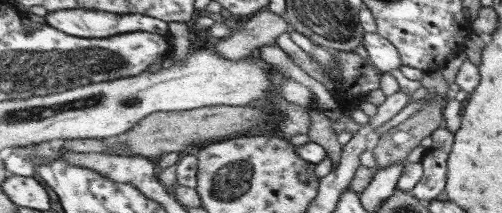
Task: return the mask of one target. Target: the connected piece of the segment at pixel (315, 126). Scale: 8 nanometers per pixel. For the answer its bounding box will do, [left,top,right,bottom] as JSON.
[308,107,343,168]

